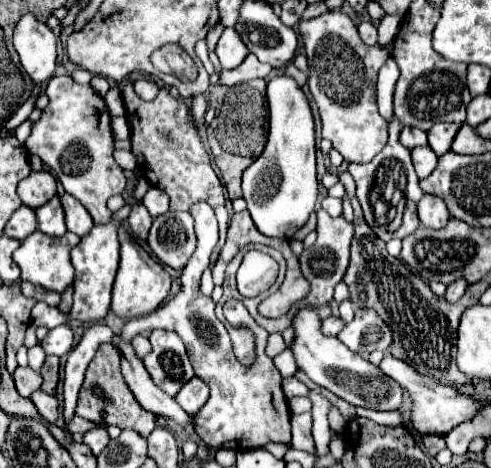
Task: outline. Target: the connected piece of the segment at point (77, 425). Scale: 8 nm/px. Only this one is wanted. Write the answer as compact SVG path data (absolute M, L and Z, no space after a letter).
M75 415L73 419L71 419L71 433L73 435L83 435L85 431L91 431L91 429L95 429L97 427L97 423L95 421L87 421L87 419L83 419L83 417L79 417L79 415Z

